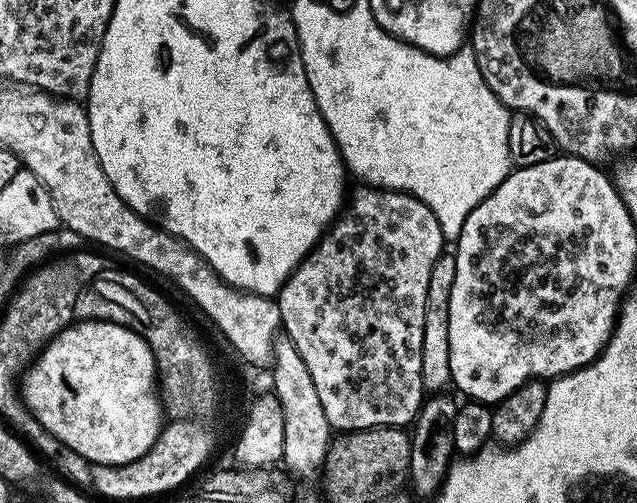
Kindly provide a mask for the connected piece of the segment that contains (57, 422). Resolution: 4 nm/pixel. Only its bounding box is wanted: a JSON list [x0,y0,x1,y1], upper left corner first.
[22,321,162,465]

